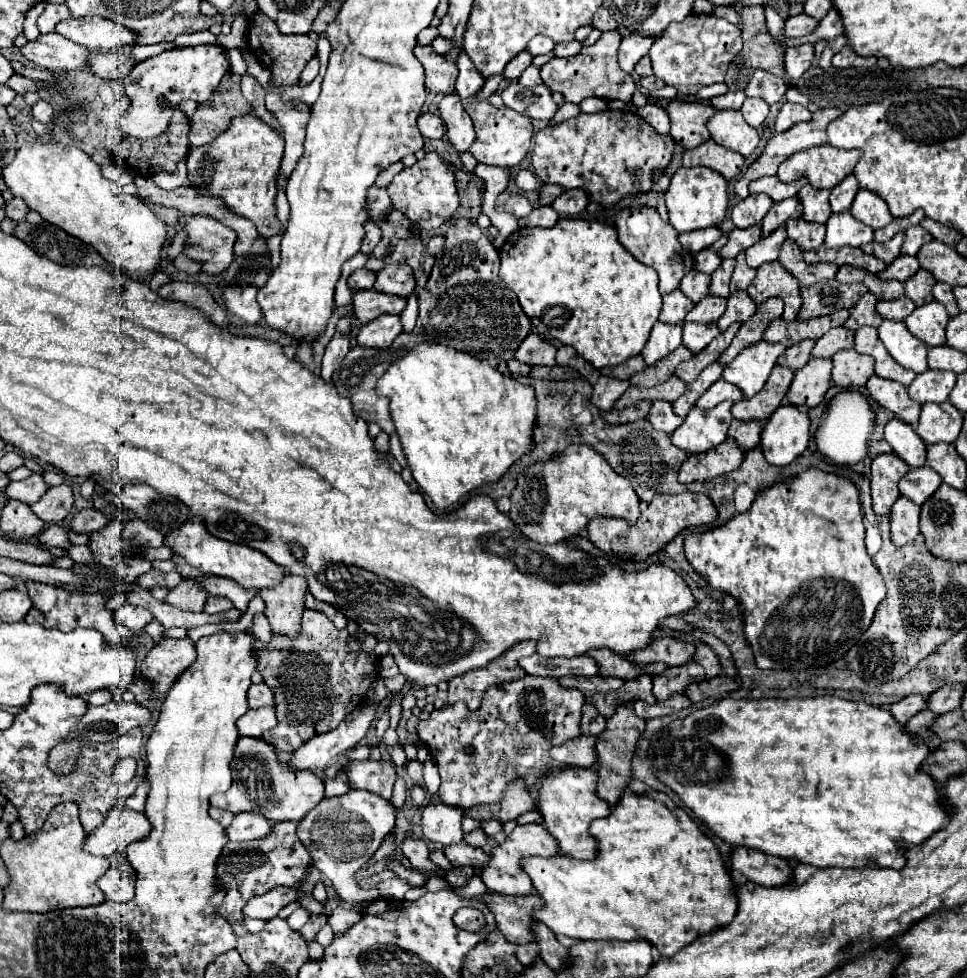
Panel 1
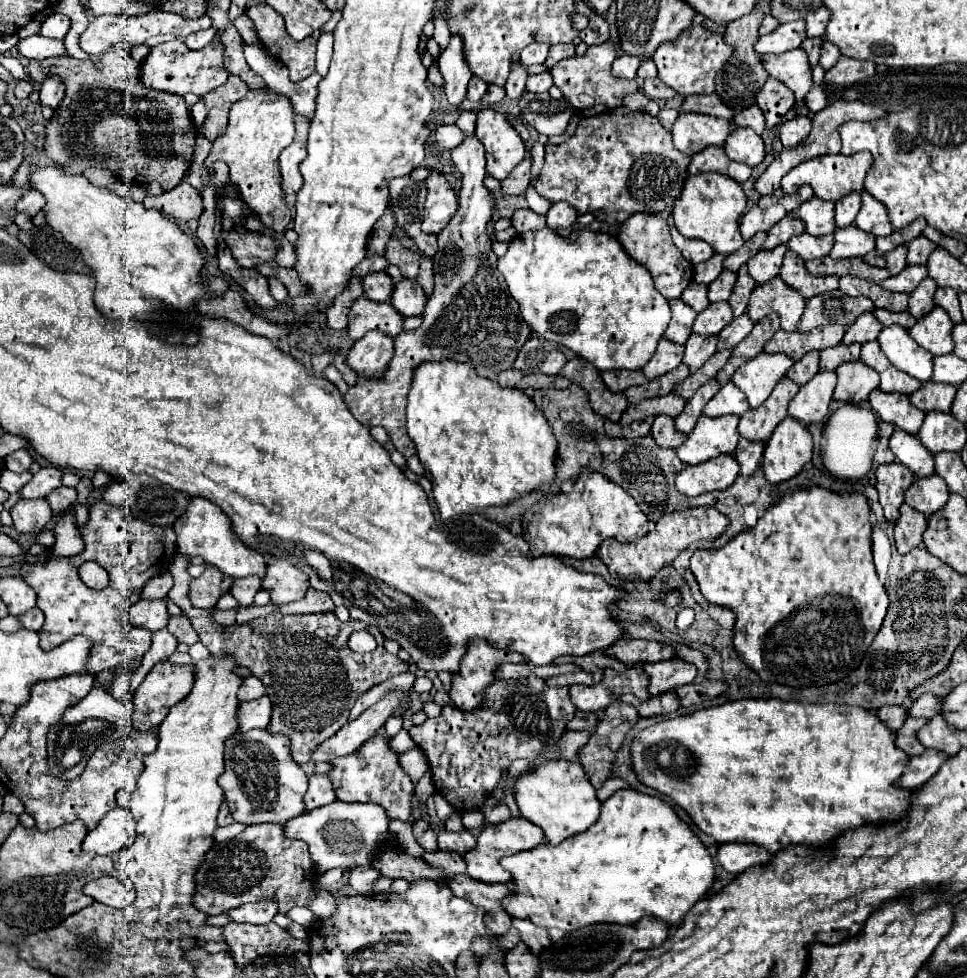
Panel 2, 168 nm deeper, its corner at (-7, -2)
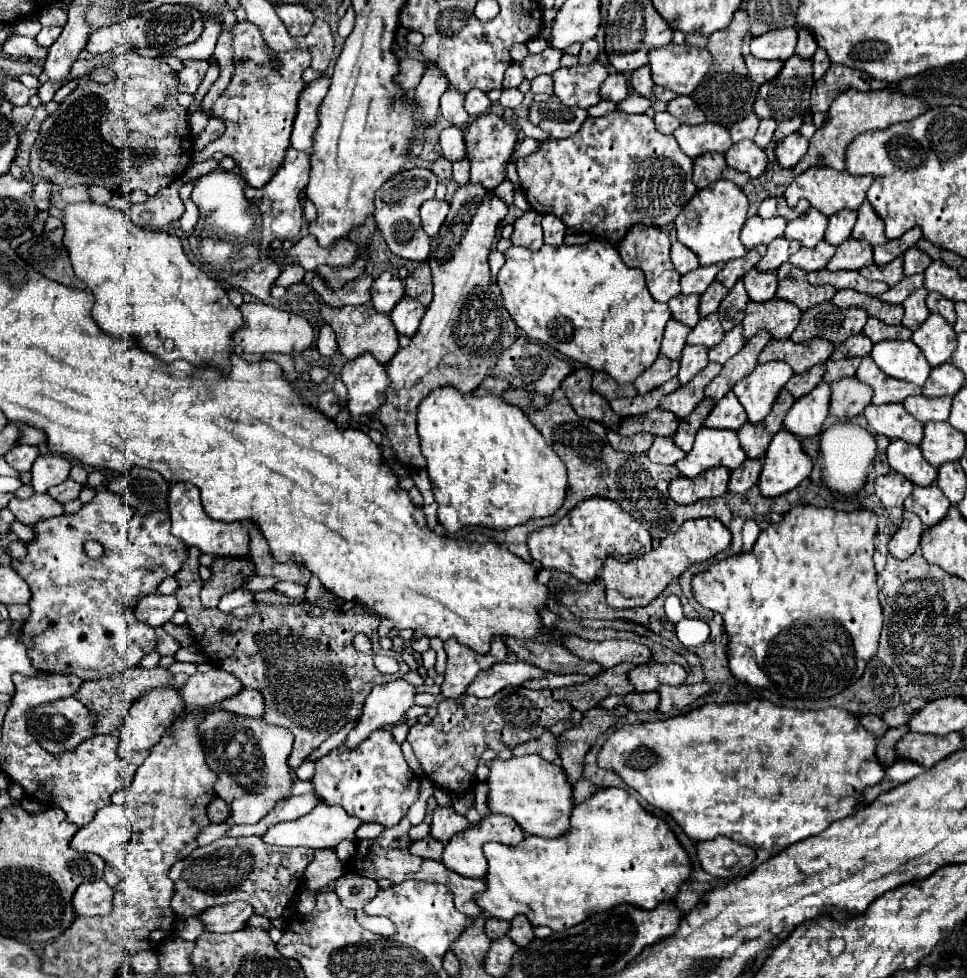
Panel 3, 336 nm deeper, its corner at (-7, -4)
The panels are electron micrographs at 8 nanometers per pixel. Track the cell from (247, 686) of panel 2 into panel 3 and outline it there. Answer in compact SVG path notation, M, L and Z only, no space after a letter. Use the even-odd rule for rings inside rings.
M211 669L207 673L195 673L189 677L181 689L181 697L187 709L193 707L213 707L223 699L239 693L243 685L239 679L223 669Z

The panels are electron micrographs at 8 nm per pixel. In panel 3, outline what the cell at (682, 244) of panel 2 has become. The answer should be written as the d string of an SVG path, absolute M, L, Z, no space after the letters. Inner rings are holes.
M679 241L671 245L671 263L673 263L673 269L679 271L681 275L699 267L699 261L697 261L695 253L691 253L691 249L687 249Z

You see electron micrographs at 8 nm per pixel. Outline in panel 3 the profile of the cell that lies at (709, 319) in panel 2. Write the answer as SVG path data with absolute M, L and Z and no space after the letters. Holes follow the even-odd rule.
M713 313L713 315L701 319L693 327L693 331L687 337L687 345L701 345L701 347L711 349L723 339L723 335L725 335L725 331L719 323L719 317L717 317L717 313Z

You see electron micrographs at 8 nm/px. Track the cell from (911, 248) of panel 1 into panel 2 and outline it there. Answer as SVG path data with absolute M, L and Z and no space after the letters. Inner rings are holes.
M919 235L913 241L909 241L907 247L909 247L907 263L909 265L925 265L927 259L929 259L929 255L931 255L931 251L937 249L937 243L929 241L925 235Z

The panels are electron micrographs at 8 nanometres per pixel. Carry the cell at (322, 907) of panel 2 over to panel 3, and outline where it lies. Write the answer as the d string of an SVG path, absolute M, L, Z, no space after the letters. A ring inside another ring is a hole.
M317 849L313 861L305 869L305 887L321 891L345 873L345 865L337 859L335 849Z

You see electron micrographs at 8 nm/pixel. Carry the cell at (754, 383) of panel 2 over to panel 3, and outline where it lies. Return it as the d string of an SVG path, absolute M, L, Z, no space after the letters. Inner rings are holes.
M769 361L757 365L751 375L737 381L733 393L747 411L747 419L751 423L761 423L769 415L779 391L791 379L791 375L793 369L787 363Z

